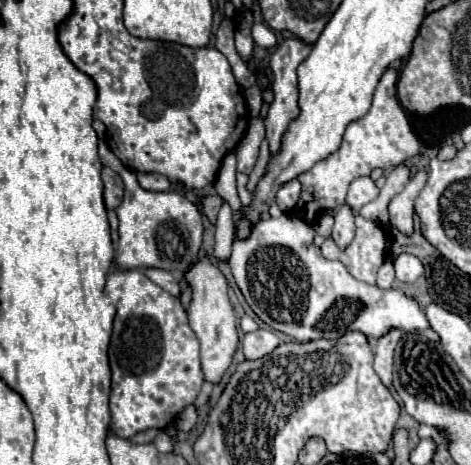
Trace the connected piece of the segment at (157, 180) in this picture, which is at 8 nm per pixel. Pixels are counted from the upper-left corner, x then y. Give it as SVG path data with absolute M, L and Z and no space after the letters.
M138 172L138 174L136 174L136 178L138 178L138 184L140 184L144 190L164 192L164 190L168 190L168 188L170 188L168 178L166 178L166 176L162 176L162 174L154 174L154 172L150 172L150 174L146 174L146 172Z

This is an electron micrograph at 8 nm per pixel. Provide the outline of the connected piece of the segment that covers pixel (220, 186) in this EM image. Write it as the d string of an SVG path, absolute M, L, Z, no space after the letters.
M230 152L224 162L222 162L222 170L218 174L216 180L216 192L222 200L228 200L228 204L232 206L232 210L238 210L240 206L240 198L236 194L236 158L234 152Z

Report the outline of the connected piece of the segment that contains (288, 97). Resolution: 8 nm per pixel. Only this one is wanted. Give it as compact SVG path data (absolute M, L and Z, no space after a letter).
M288 38L282 42L282 46L278 46L272 56L270 56L270 72L272 72L272 92L274 92L274 100L270 104L268 116L264 120L264 124L268 126L268 142L270 142L270 152L276 154L278 146L280 146L280 138L286 132L286 126L298 116L298 82L296 82L296 68L298 64L306 58L306 54L310 52L310 44L300 40L300 38Z

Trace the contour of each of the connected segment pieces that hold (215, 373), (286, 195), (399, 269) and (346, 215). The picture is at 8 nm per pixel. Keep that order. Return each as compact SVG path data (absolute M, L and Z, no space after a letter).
M204 258L186 274L186 280L192 286L192 302L188 308L188 318L190 318L190 328L194 330L194 334L200 340L200 362L202 362L204 380L218 384L222 380L224 372L230 368L232 356L238 348L236 318L234 318L232 306L228 302L226 278L216 264L212 264Z
M298 180L288 182L286 186L282 186L282 190L278 190L276 202L278 202L278 206L280 206L282 212L290 212L296 206L296 202L300 198L300 190L302 190L302 186L300 186Z
M400 254L394 260L396 280L400 282L416 282L424 274L424 264L412 254Z
M340 206L334 214L334 228L330 238L338 244L338 248L346 248L354 238L354 214L348 206Z

